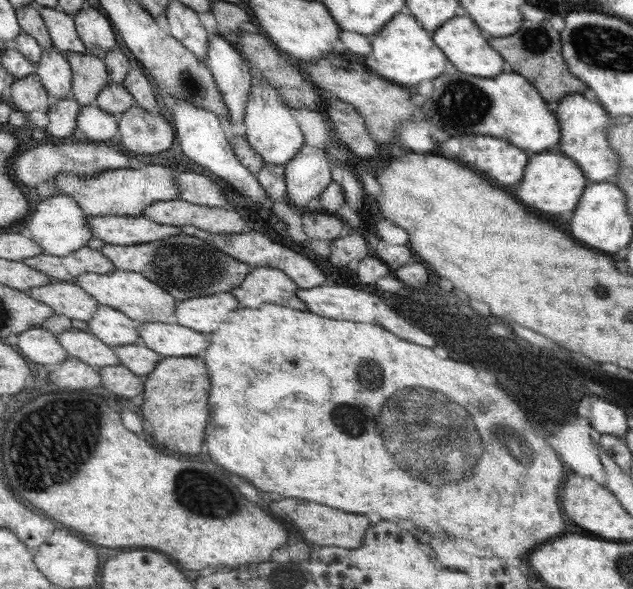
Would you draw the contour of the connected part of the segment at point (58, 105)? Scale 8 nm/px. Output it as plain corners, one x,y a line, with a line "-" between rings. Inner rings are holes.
74,97
60,99
51,104
48,109
48,126
43,130
52,137
68,137
77,129
76,117
78,117
80,103

